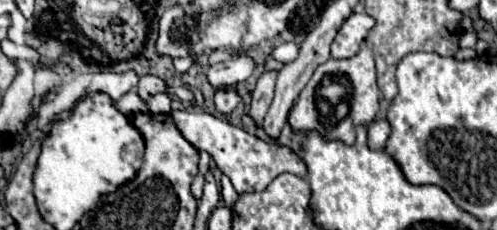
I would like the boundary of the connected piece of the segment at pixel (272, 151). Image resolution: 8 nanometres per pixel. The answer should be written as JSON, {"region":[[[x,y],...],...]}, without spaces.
{"region":[[[171,111],[175,125],[179,127],[179,131],[183,133],[183,137],[195,145],[199,151],[207,151],[217,167],[221,169],[223,175],[227,175],[233,183],[233,187],[237,189],[237,193],[247,193],[247,191],[263,191],[263,187],[267,187],[267,183],[271,183],[271,179],[275,179],[275,175],[279,173],[293,173],[297,177],[305,177],[307,175],[307,167],[303,163],[303,157],[297,155],[293,149],[275,143],[275,141],[261,141],[259,137],[243,131],[241,127],[231,125],[225,119],[219,119],[211,113],[195,113],[195,111]]]}

